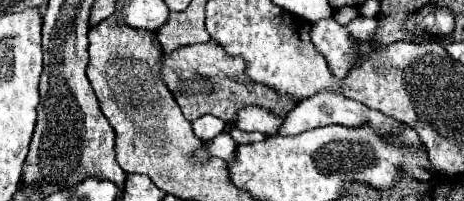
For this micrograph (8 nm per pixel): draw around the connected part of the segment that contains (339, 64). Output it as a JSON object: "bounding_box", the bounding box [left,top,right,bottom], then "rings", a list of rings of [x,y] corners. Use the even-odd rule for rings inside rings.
{"bounding_box":[311,17,357,79],"rings":[[[333,17],[311,25],[311,41],[319,55],[325,57],[335,79],[345,79],[357,57],[357,41]]]}

